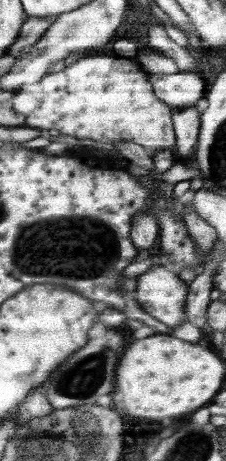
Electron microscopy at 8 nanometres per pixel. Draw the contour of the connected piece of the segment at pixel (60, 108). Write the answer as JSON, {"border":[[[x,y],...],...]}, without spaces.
{"border":[[[108,55],[84,57],[72,63],[69,67],[60,66],[54,69],[54,75],[40,81],[46,97],[40,107],[26,116],[26,125],[41,129],[58,129],[60,134],[77,139],[94,139],[104,144],[116,145],[128,141],[148,149],[157,151],[172,150],[177,139],[173,128],[173,110],[164,100],[154,97],[153,85],[146,81],[146,73],[130,59],[112,59]]]}

